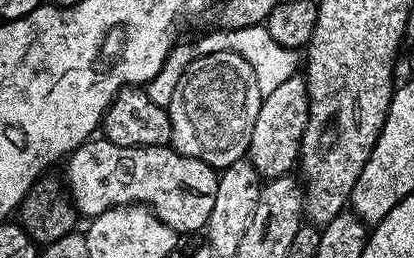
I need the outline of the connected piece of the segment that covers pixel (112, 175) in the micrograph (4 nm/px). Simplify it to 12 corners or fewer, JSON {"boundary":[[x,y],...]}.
{"boundary":[[91,139],[65,184],[83,218],[149,207],[205,230],[219,170],[170,145]]}

